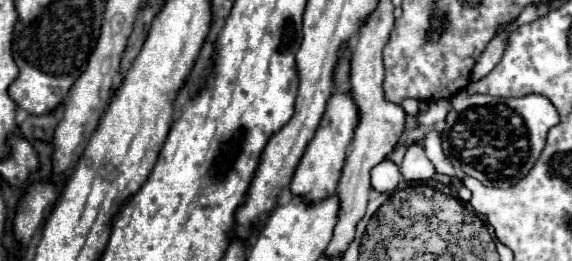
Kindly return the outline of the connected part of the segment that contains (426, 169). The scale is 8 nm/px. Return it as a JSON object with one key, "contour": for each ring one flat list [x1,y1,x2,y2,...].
{"contour":[[423,144,409,146,401,164,401,174,405,180,429,180,435,174,431,160,425,156]]}

